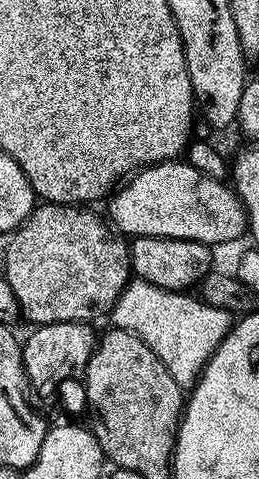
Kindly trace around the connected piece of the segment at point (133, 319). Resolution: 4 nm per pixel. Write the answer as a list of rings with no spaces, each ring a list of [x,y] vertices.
[[[136,277],[124,286],[124,291],[116,298],[110,312],[111,319],[113,328],[129,331],[146,341],[181,389],[191,389],[208,364],[209,357],[228,336],[234,315],[225,307],[210,305],[195,294],[167,291]]]

